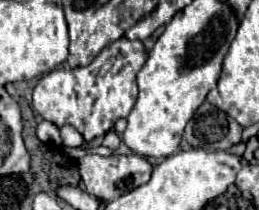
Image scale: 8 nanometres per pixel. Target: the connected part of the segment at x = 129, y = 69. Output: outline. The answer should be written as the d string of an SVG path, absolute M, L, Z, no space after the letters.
M120 38L114 44L108 44L88 66L56 68L44 74L34 86L32 108L56 126L74 126L84 136L84 146L88 146L90 140L104 136L118 118L130 114L138 94L136 74L144 62L146 50L142 42Z

